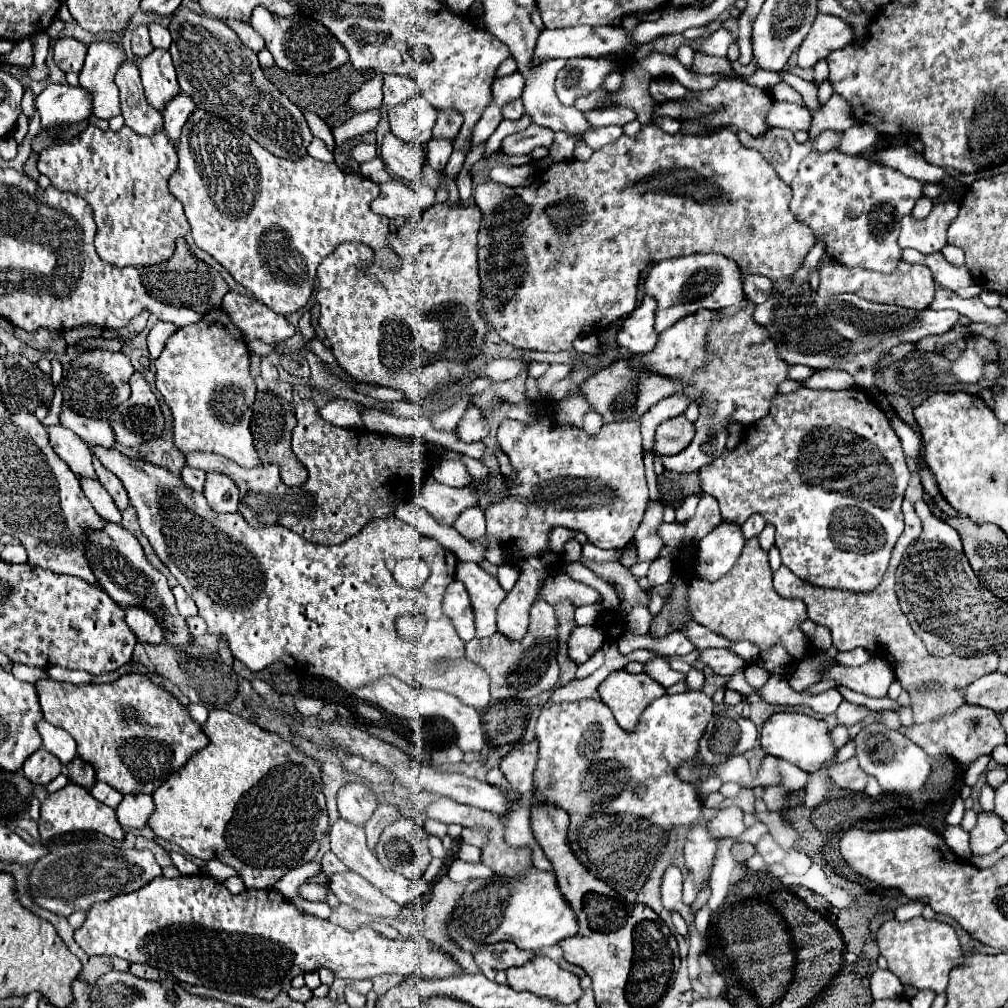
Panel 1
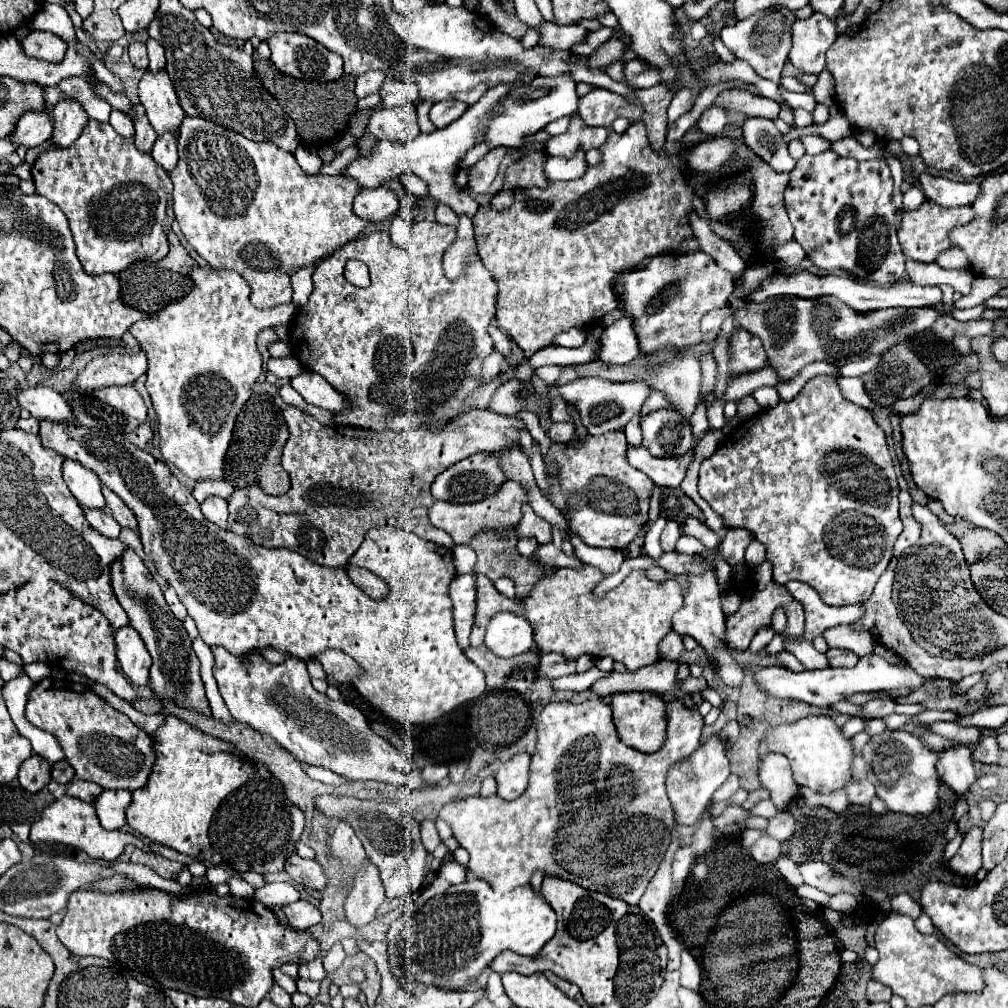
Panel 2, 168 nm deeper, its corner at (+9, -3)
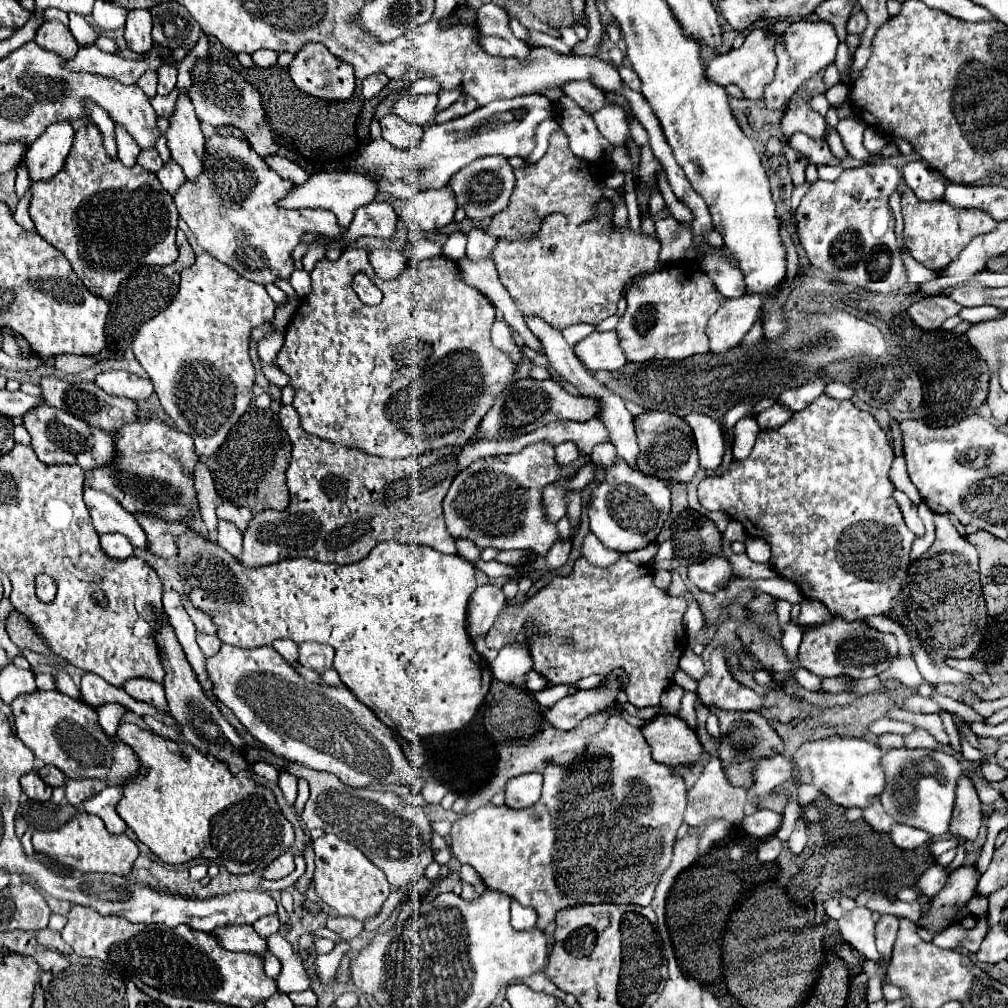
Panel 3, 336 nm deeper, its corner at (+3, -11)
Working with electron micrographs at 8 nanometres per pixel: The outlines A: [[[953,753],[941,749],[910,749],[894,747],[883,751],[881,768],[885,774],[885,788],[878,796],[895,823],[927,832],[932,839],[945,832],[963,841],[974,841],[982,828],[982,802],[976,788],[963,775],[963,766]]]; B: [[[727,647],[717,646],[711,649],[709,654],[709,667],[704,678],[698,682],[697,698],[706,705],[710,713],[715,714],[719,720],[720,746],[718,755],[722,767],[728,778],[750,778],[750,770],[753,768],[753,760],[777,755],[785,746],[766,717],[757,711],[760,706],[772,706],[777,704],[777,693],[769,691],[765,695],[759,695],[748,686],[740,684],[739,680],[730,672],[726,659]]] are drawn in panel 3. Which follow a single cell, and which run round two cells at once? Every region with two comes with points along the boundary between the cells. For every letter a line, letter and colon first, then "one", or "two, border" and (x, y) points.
A: two, border (963, 775), (956, 781), (955, 798), (948, 824), (949, 831)
B: two, border (709, 709), (714, 706), (727, 710), (756, 711)

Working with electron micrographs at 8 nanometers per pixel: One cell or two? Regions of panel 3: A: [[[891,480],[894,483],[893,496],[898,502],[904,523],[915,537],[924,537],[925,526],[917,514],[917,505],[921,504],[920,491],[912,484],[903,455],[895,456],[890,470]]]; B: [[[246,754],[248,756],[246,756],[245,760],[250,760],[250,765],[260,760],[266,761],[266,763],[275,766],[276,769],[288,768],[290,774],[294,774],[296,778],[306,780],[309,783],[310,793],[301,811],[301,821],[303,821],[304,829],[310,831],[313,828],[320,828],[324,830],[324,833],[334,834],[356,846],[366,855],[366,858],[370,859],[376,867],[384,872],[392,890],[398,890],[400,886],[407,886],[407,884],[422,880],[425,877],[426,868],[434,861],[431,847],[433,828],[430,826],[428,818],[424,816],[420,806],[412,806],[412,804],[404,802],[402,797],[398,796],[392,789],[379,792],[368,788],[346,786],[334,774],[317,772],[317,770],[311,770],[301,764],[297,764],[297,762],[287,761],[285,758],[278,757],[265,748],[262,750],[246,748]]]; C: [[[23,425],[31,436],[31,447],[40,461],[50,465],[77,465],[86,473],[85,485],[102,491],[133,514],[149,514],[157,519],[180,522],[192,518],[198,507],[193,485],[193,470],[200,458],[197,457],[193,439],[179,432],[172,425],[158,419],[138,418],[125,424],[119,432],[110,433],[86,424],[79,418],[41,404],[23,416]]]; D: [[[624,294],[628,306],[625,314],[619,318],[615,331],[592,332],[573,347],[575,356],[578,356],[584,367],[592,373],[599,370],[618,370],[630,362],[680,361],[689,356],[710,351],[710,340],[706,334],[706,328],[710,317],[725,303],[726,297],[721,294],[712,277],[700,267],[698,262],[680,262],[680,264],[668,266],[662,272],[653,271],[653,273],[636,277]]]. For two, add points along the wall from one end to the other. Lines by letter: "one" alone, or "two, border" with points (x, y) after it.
A: two, border (895, 489), (901, 490), (917, 504)
B: one
C: two, border (113, 433), (117, 450), (113, 462), (109, 466), (97, 467), (86, 473)
D: two, border (616, 331), (622, 351), (628, 362)

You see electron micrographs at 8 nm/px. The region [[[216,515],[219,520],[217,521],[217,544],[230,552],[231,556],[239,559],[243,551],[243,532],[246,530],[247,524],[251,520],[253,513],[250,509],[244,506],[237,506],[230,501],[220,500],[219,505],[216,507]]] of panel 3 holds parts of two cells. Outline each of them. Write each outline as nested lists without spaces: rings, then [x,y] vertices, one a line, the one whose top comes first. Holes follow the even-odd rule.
[[[220,500],[215,512],[217,518],[228,520],[235,524],[235,527],[238,527],[240,533],[243,533],[246,530],[247,524],[253,516],[250,509],[245,508],[244,506],[237,506],[235,503],[230,503],[230,501],[223,500]]]
[[[219,519],[217,521],[217,544],[230,552],[231,556],[239,559],[243,551],[243,533],[238,527],[228,520]]]

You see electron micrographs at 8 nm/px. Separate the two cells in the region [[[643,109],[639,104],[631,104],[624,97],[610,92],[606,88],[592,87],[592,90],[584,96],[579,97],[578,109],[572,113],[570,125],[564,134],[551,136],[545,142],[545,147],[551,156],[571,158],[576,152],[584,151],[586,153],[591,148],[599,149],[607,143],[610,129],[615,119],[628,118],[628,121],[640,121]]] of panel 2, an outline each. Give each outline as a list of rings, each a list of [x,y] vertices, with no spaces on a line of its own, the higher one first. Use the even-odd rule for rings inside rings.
[[[592,87],[590,92],[579,97],[577,110],[587,126],[609,129],[615,119],[628,118],[628,121],[633,123],[640,121],[643,114],[639,104],[631,104],[615,92],[598,87]]]
[[[576,110],[571,115],[567,132],[549,137],[545,147],[551,156],[571,158],[576,152],[586,153],[591,148],[603,147],[603,144],[607,143],[609,134],[609,128],[587,126]]]

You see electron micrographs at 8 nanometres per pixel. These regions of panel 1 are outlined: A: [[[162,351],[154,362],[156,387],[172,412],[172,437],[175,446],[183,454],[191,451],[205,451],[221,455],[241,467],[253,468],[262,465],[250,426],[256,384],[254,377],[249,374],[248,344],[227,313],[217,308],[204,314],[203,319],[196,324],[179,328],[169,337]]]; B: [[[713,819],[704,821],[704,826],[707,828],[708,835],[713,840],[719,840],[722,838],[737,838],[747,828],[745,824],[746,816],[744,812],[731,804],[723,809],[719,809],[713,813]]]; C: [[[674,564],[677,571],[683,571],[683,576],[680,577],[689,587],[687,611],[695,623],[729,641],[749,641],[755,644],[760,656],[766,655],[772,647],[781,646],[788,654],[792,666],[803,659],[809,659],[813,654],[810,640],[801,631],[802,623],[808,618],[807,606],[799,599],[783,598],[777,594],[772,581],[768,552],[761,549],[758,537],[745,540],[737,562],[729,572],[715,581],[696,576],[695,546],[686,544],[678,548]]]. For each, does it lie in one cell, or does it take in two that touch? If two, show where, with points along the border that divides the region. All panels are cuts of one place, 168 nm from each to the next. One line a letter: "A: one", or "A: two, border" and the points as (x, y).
A: one
B: one
C: one

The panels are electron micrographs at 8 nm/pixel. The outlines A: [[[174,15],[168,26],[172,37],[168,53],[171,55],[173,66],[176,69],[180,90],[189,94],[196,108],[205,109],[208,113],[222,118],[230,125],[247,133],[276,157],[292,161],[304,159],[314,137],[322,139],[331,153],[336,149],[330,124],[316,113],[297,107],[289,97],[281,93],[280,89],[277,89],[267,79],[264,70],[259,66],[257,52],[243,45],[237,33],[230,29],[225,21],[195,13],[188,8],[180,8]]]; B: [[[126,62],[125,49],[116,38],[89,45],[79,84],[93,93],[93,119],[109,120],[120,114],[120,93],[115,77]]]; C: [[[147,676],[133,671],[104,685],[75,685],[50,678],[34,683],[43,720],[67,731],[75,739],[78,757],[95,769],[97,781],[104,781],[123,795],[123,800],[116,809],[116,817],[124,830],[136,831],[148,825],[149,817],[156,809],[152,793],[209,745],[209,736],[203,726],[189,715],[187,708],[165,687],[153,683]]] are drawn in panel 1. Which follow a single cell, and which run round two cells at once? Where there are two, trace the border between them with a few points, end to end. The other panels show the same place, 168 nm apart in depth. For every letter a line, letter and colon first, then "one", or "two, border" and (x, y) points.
A: two, border (300, 108), (300, 113), (314, 136)
B: one
C: two, border (151, 794), (141, 792), (135, 795), (123, 796)

